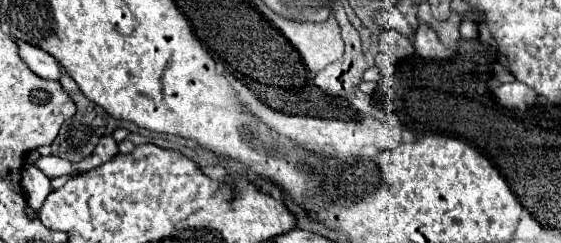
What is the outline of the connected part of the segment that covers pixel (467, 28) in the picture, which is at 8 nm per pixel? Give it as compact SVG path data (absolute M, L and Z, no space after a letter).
M463 17L461 25L459 25L459 33L463 39L473 39L473 37L477 37L477 25L471 19Z

